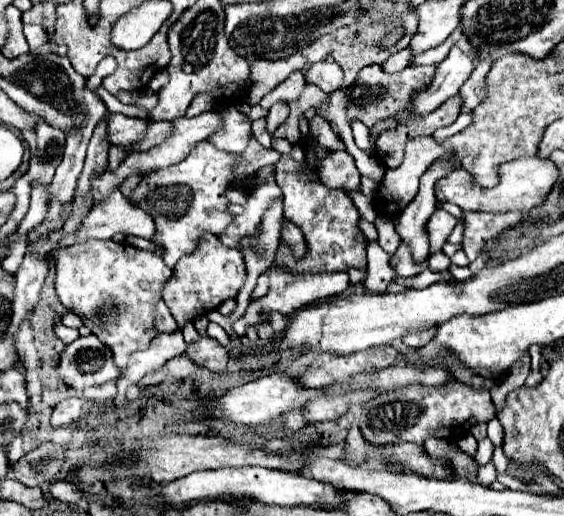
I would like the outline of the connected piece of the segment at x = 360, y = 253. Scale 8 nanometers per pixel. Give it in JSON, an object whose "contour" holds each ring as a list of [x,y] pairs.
{"contour":[[[276,138],[274,148],[282,152],[282,160],[276,164],[276,182],[284,192],[284,218],[298,224],[304,232],[308,254],[298,260],[292,256],[292,250],[284,240],[280,240],[276,262],[278,266],[290,270],[290,272],[336,272],[336,270],[348,270],[348,268],[362,268],[366,266],[366,244],[362,238],[362,232],[358,228],[360,214],[354,206],[352,198],[344,194],[342,190],[330,190],[324,184],[310,182],[300,172],[300,162],[294,162],[288,152],[292,144],[284,138]]]}

